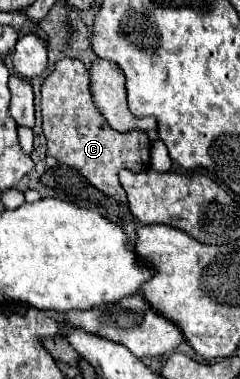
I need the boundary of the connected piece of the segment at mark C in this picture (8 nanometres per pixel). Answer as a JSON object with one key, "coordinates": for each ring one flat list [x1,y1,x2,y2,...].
{"coordinates":[[64,59,42,85,42,131,48,143,48,155,56,157,72,169,78,169,84,179,104,195,126,203,126,191,118,181,120,169,134,173,150,169,150,139,144,131,114,131,98,113,90,99,88,69,78,59]]}

